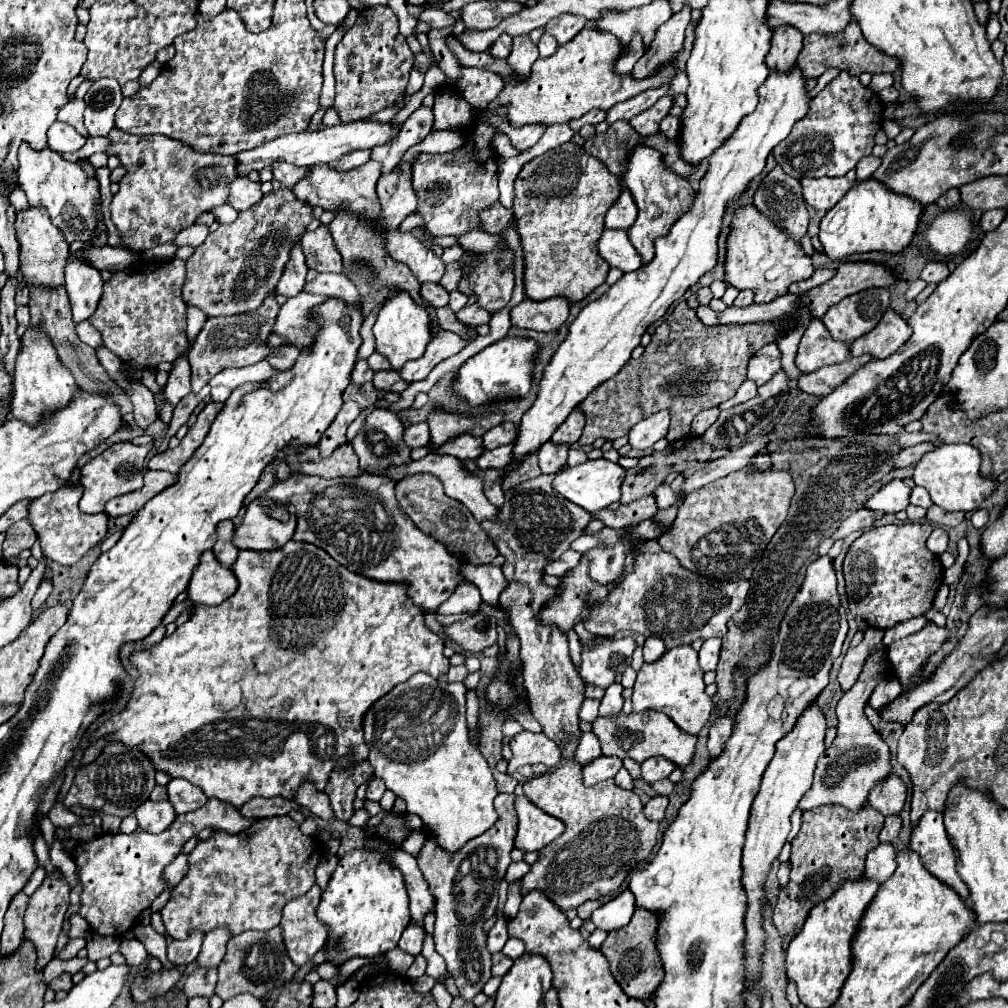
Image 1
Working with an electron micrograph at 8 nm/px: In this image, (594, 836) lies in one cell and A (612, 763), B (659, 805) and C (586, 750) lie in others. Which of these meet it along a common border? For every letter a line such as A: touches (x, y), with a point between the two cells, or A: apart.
A: touches (596, 783)
B: touches (647, 817)
C: touches (577, 762)

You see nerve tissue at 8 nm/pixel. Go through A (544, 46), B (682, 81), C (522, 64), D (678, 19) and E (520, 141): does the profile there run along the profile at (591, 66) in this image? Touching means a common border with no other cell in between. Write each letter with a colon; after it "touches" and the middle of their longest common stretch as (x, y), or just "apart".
A: touches (550, 55)
B: touches (673, 77)
C: touches (516, 75)
D: touches (653, 70)
E: touches (526, 125)

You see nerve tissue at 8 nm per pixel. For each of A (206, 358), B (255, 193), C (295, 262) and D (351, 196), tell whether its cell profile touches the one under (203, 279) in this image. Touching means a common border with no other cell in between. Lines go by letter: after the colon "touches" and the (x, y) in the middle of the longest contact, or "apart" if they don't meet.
A: touches (243, 312)
B: touches (252, 205)
C: touches (285, 266)
D: touches (301, 199)

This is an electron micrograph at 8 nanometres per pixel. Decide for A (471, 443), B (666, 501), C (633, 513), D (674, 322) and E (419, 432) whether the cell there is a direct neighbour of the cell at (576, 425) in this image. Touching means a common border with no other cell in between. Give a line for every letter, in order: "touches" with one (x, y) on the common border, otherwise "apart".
A: apart
B: apart
C: apart
D: touches (585, 421)
E: apart

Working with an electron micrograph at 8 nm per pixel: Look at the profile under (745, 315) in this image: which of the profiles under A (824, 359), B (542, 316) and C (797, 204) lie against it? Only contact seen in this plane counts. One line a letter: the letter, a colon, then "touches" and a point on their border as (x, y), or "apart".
A: touches (796, 348)
B: apart
C: apart

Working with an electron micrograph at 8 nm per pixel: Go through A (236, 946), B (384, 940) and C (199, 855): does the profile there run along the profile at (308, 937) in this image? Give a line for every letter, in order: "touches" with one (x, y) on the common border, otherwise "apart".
A: touches (285, 948)
B: touches (320, 921)
C: touches (293, 899)

